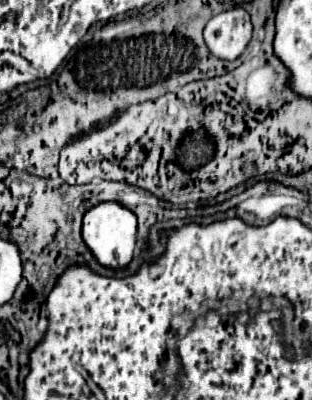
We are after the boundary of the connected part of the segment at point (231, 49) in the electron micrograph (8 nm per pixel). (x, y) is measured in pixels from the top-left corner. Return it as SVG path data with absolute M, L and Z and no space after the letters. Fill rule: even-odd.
M212 18L204 28L204 40L212 56L236 60L252 38L250 22L228 22L232 18Z

